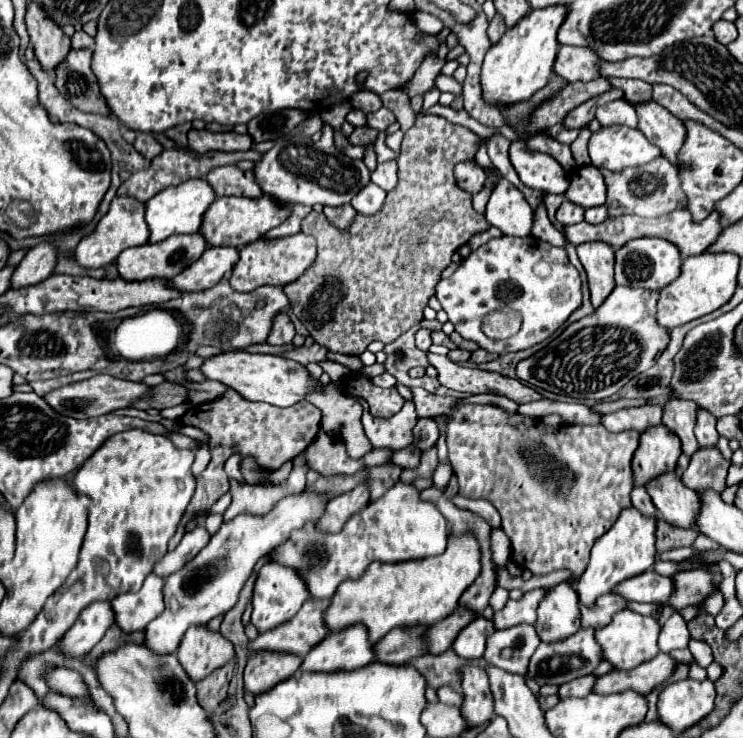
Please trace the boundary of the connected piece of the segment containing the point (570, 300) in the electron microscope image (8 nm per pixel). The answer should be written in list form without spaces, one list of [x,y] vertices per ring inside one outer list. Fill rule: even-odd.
[[[502,235],[472,251],[472,255],[458,265],[452,277],[440,281],[436,285],[436,299],[464,339],[476,341],[482,349],[502,355],[528,349],[544,341],[570,317],[576,307],[580,307],[580,273],[568,261],[562,247],[554,247],[536,237]],[[498,309],[518,311],[522,315],[522,327],[516,335],[496,343],[484,335],[482,317]]]

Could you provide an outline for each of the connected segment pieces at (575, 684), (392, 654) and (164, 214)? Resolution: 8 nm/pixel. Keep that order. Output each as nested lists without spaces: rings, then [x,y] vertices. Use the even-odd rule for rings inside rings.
[[[586,675],[582,679],[574,679],[572,683],[564,683],[558,691],[560,699],[566,699],[566,697],[584,697],[584,695],[590,695],[594,691],[594,683],[596,683],[596,675]]]
[[[426,627],[390,631],[374,645],[376,659],[386,665],[404,665],[416,655],[426,653],[426,645],[422,639],[424,631]]]
[[[188,179],[186,183],[180,183],[178,187],[170,187],[166,191],[160,191],[152,199],[148,199],[144,203],[144,207],[146,207],[144,217],[146,217],[148,229],[150,229],[148,243],[164,241],[166,237],[170,237],[174,233],[198,233],[200,223],[202,223],[202,215],[210,207],[214,197],[216,197],[216,193],[206,183],[206,179],[192,179],[192,181]]]

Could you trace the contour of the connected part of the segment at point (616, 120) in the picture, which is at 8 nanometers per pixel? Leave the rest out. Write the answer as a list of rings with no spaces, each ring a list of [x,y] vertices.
[[[618,99],[618,101],[612,101],[608,105],[602,105],[598,107],[596,111],[596,119],[600,121],[600,125],[626,125],[626,127],[636,127],[638,123],[638,117],[636,117],[636,111],[634,107],[624,101],[624,99]]]

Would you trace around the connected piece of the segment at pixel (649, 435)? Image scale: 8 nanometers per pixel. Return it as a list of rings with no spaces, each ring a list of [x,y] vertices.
[[[650,427],[640,435],[640,445],[632,457],[634,485],[646,487],[652,479],[662,473],[676,469],[680,457],[678,437],[668,427]]]

